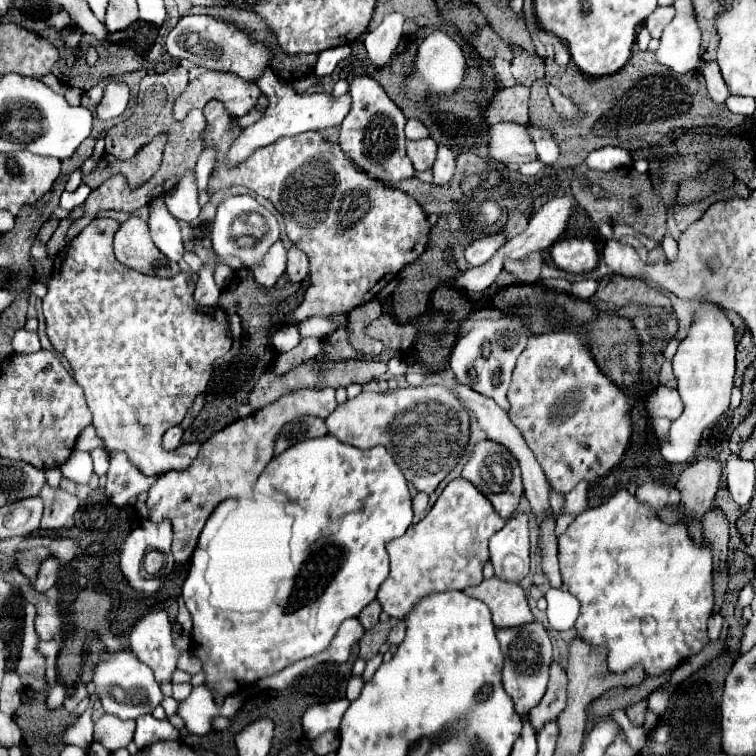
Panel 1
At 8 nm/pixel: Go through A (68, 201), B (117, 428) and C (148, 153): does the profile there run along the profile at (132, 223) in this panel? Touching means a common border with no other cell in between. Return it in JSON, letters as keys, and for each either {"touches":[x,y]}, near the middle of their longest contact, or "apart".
{"A":"apart","B":{"touches":[132,267]},"C":"apart"}

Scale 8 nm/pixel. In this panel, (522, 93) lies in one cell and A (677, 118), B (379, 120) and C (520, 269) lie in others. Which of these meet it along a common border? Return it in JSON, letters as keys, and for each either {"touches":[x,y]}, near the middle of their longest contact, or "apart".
{"A":{"touches":[528,104]},"B":"apart","C":"apart"}

